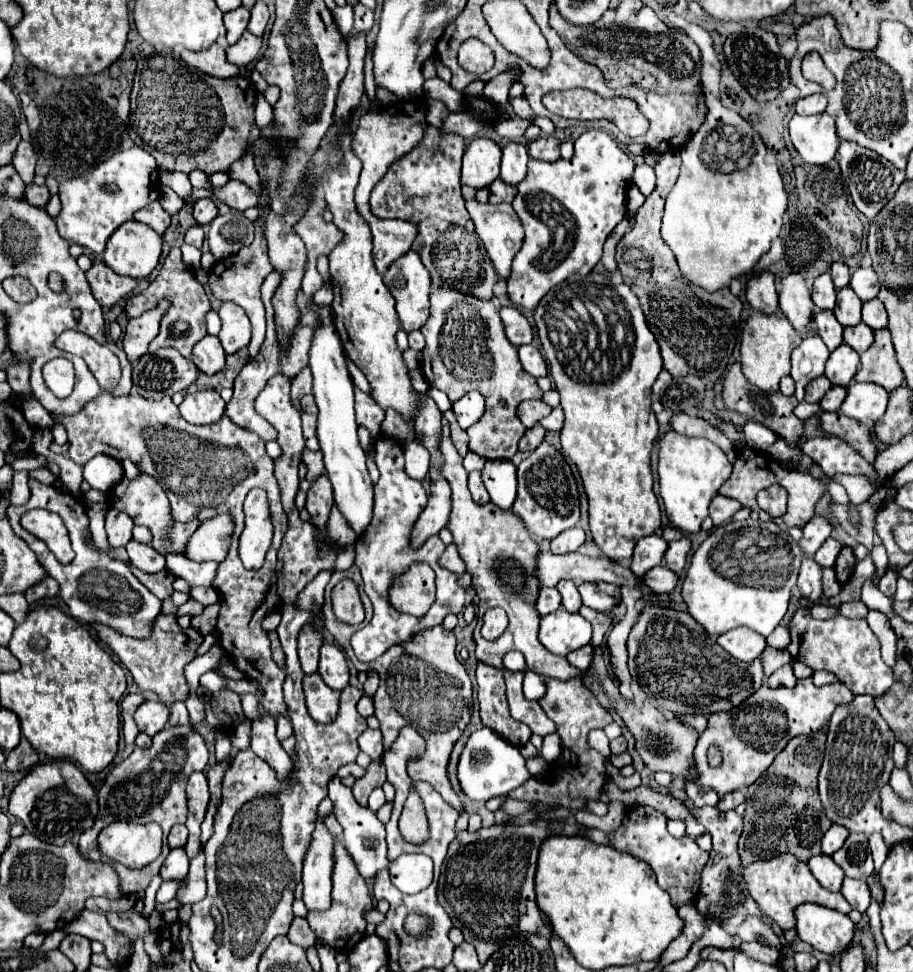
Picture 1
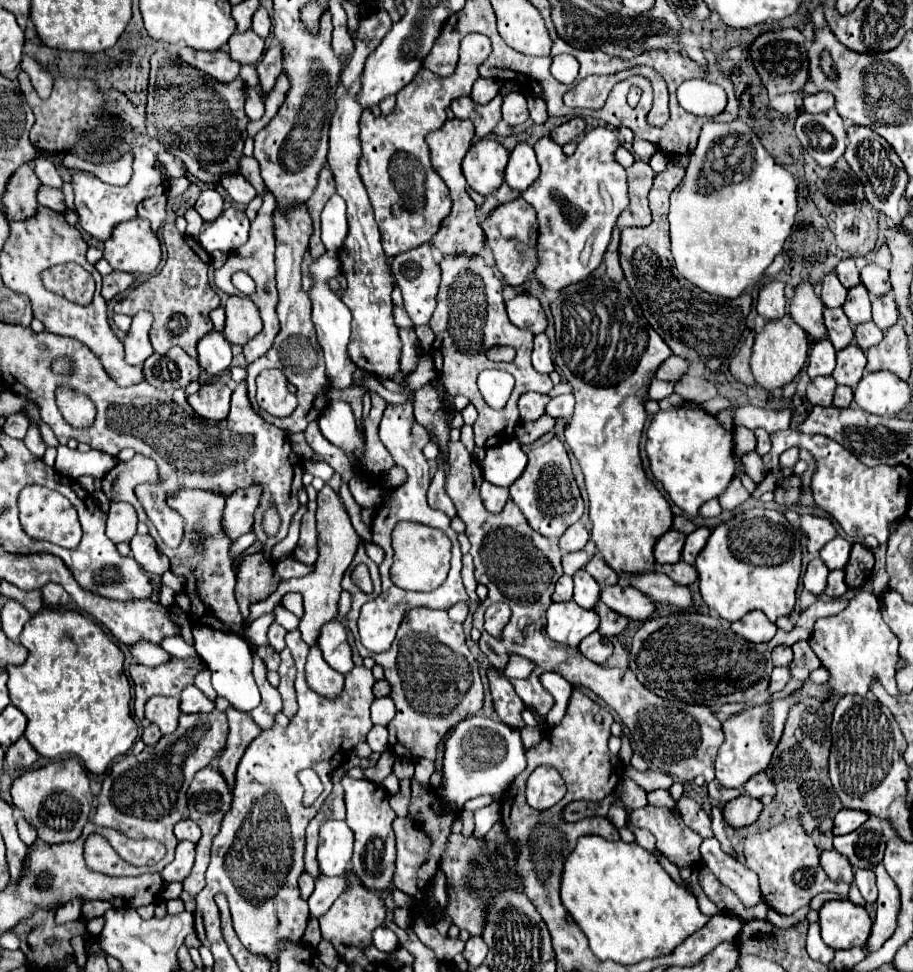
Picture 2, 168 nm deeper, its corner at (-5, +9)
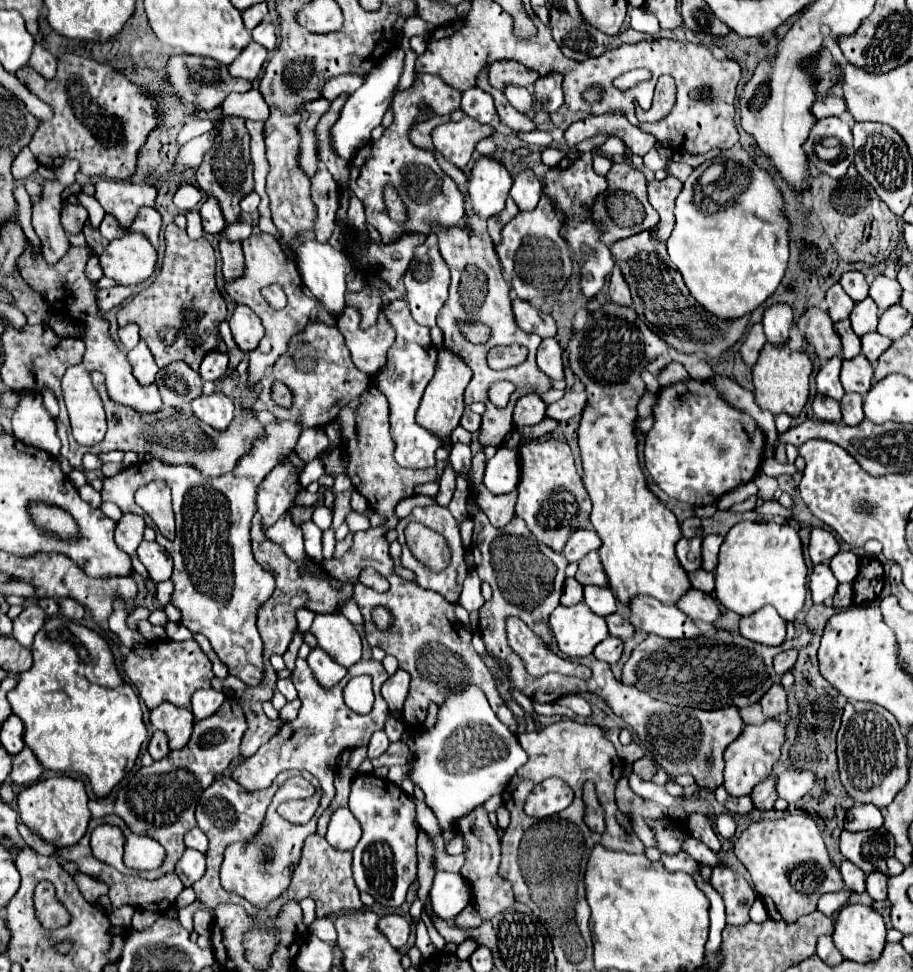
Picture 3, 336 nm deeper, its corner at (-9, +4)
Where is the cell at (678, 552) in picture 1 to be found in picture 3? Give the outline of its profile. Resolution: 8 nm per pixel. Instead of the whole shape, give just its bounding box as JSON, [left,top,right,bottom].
[701,535,723,571]

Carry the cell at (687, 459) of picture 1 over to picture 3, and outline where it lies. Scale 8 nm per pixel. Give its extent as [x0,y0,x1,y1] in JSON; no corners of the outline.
[645,379,765,507]

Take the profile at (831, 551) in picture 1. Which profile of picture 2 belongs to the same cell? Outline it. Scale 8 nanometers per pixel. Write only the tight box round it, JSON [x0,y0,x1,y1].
[821,536,851,570]

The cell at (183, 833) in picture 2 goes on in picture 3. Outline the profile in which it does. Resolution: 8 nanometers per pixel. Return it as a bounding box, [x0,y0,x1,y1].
[185,827,207,853]

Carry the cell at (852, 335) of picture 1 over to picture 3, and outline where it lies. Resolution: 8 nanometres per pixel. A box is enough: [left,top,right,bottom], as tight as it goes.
[861,333,891,365]

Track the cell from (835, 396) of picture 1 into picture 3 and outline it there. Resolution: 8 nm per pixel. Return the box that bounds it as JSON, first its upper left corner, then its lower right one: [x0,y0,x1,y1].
[841,393,863,425]

